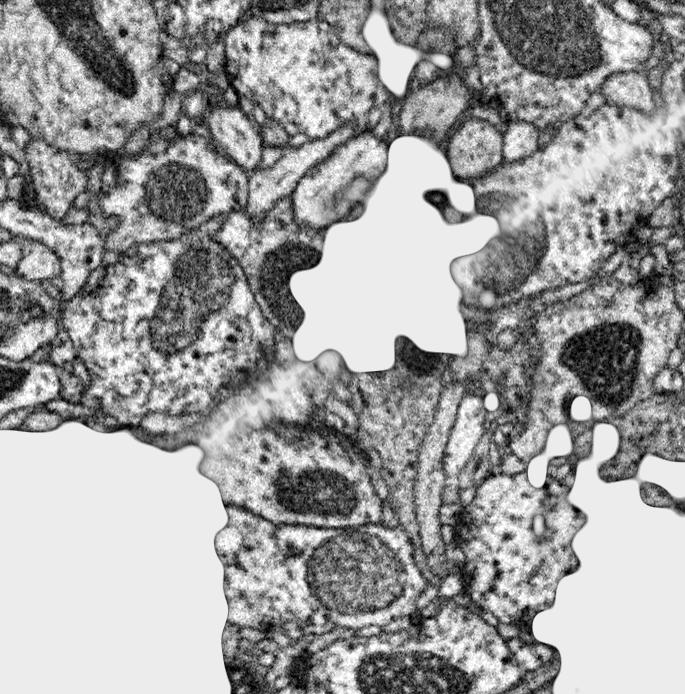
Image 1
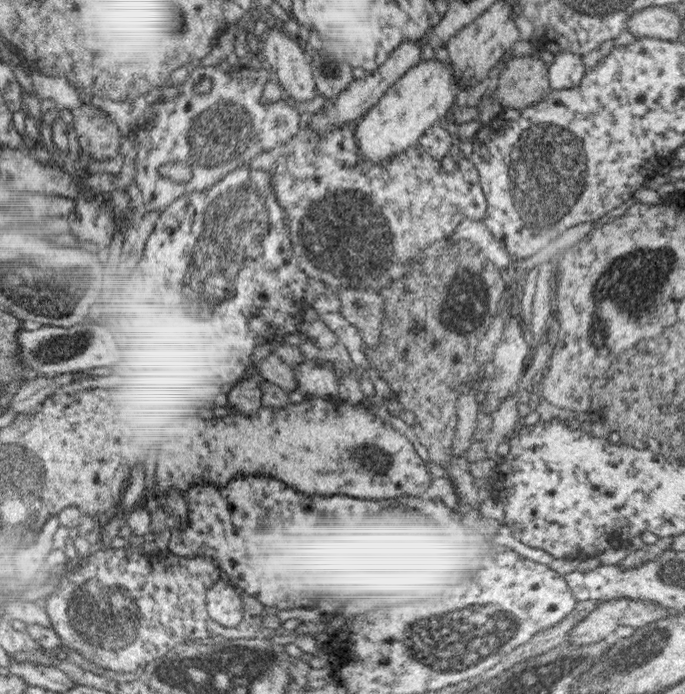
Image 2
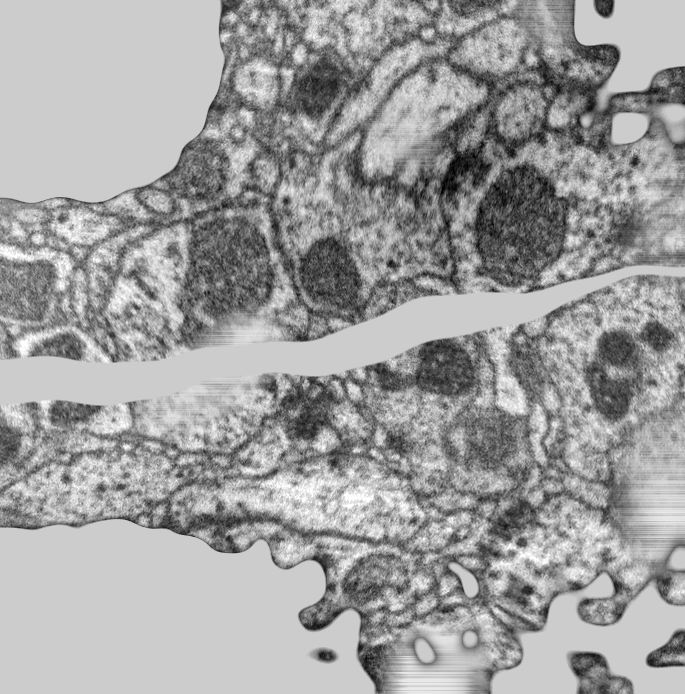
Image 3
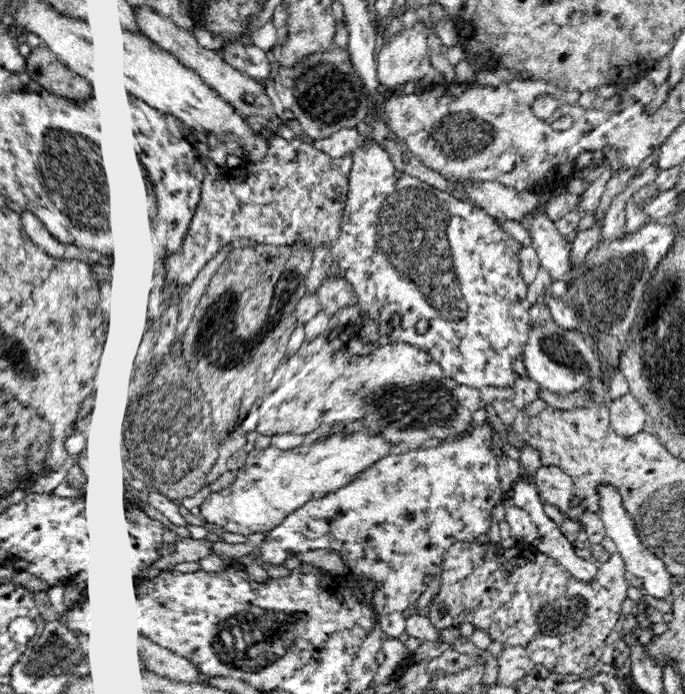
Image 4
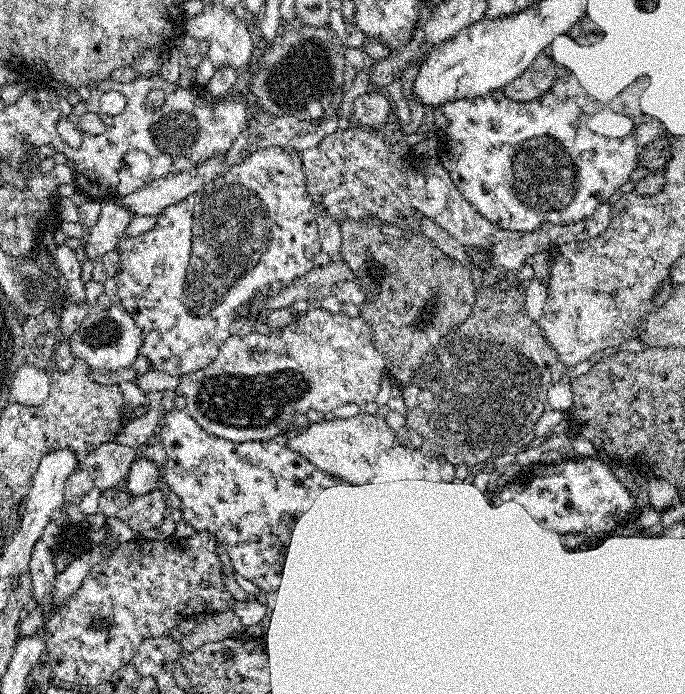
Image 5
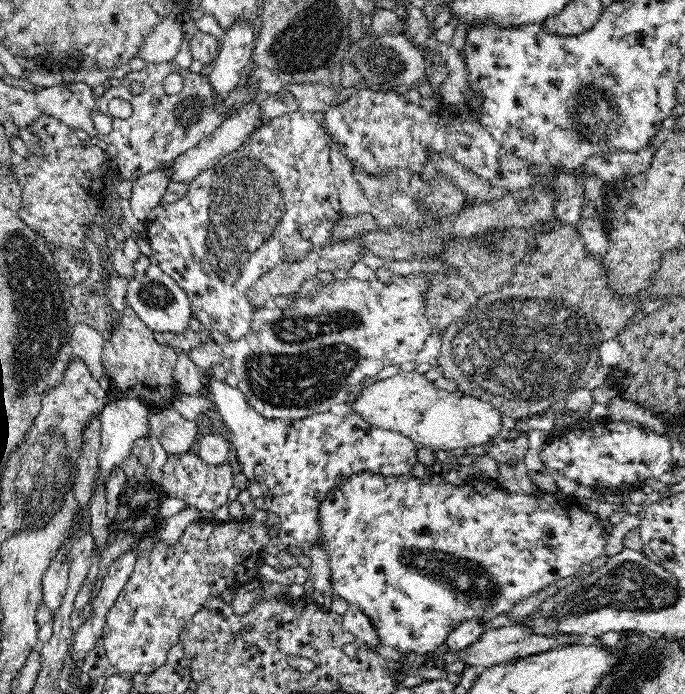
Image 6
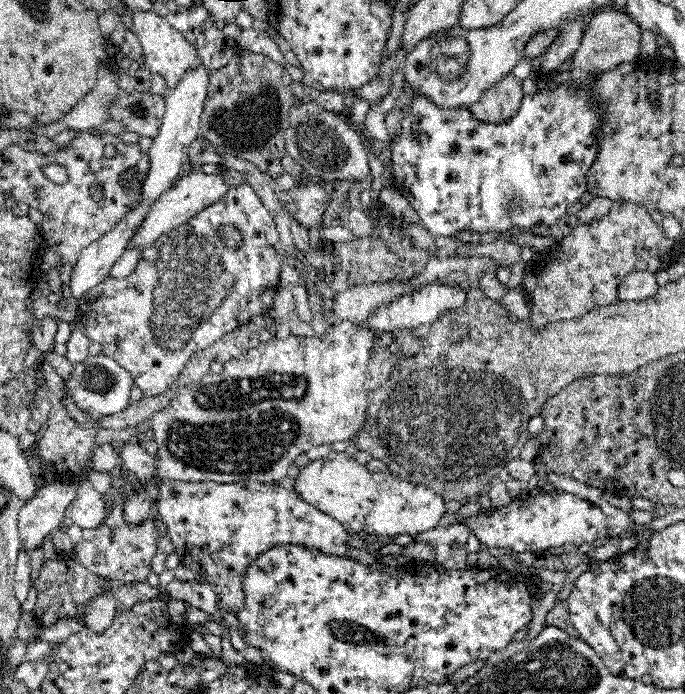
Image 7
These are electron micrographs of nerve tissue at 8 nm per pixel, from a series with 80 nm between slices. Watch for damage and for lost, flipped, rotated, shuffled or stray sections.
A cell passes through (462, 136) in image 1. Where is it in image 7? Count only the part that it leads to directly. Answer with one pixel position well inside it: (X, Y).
(499, 104)

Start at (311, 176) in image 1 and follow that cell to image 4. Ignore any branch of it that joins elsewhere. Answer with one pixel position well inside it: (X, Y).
(155, 78)

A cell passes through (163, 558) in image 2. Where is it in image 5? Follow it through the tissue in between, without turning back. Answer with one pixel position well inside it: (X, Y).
(145, 588)

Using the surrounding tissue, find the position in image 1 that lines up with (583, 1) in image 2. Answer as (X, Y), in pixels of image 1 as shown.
(545, 63)

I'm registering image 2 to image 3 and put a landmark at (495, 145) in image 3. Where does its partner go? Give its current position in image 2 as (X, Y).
(509, 110)

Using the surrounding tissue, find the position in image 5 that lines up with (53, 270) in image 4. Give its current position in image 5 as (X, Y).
(599, 250)

